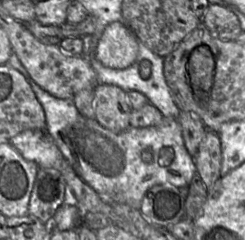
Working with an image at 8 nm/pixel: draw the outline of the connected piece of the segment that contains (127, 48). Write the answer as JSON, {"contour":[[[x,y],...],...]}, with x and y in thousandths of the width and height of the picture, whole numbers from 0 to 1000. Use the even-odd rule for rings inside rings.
{"contour":[[[498,92],[433,108],[396,171],[380,242],[457,288],[522,283],[563,225],[563,163]]]}

